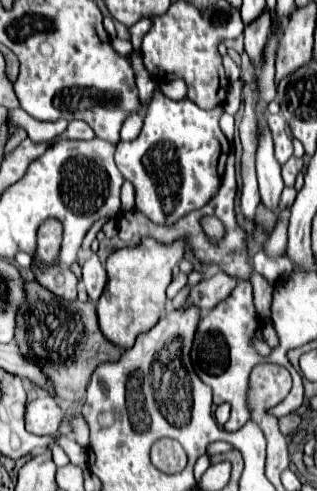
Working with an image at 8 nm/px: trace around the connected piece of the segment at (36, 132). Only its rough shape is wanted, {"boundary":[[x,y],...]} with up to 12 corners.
{"boundary":[[20,112],[22,128],[34,142],[50,142],[68,126],[66,120],[38,122]]}

